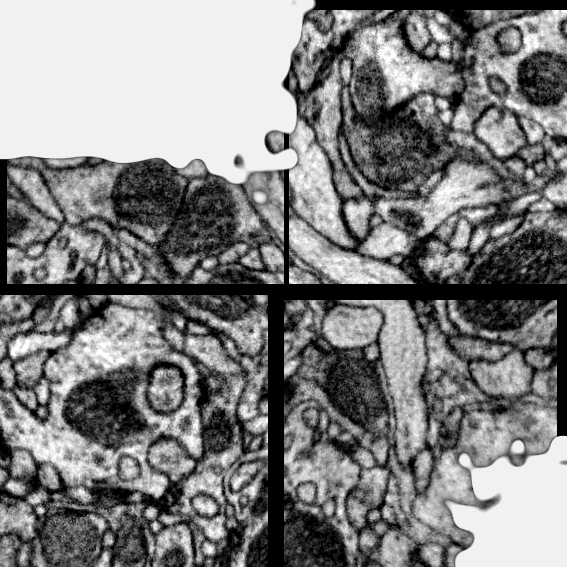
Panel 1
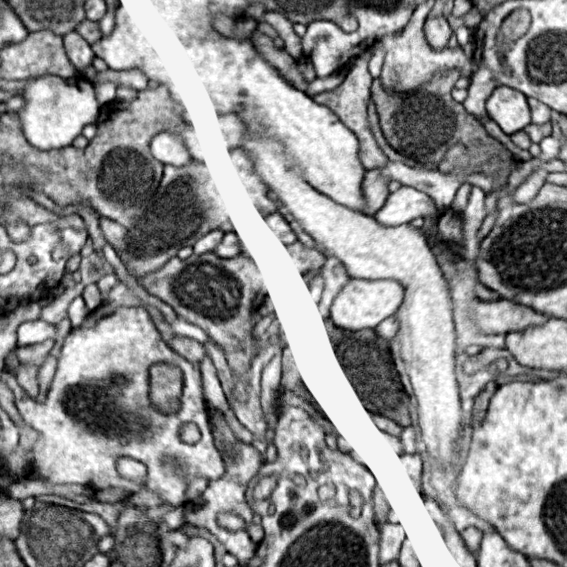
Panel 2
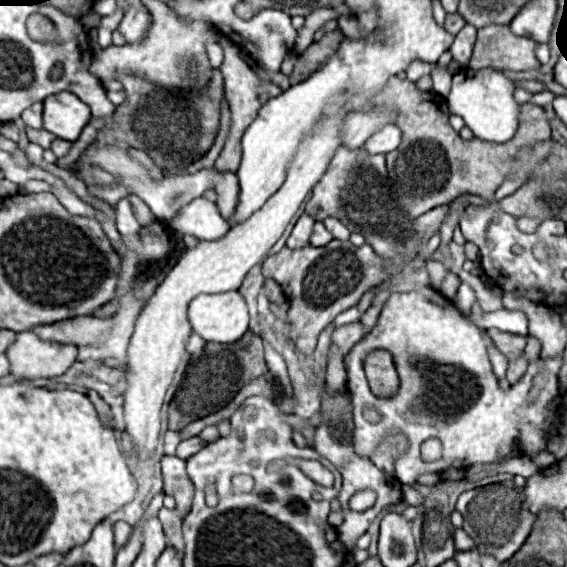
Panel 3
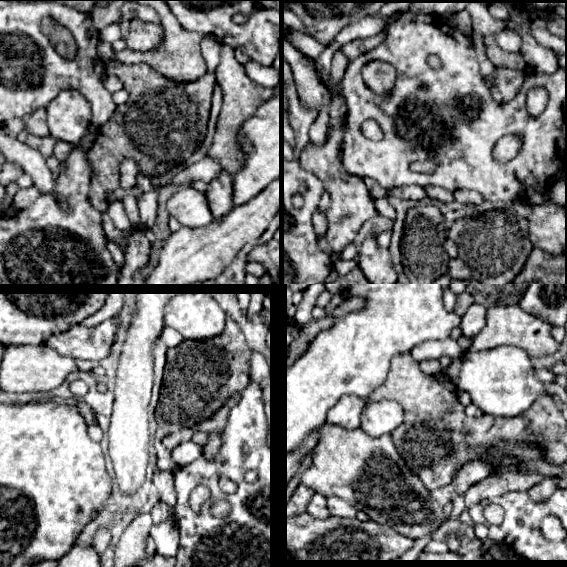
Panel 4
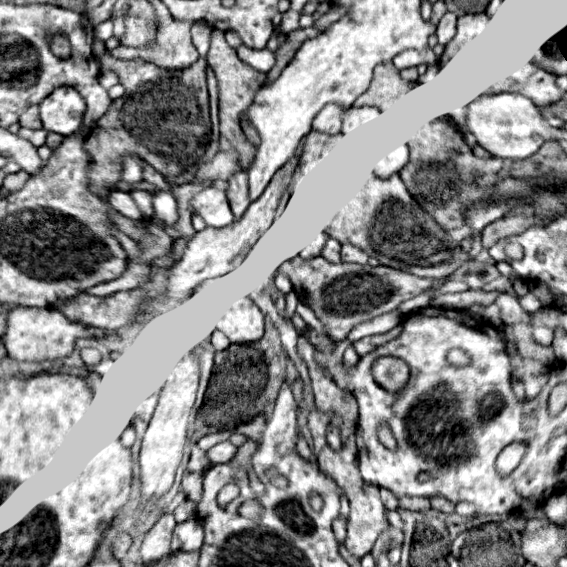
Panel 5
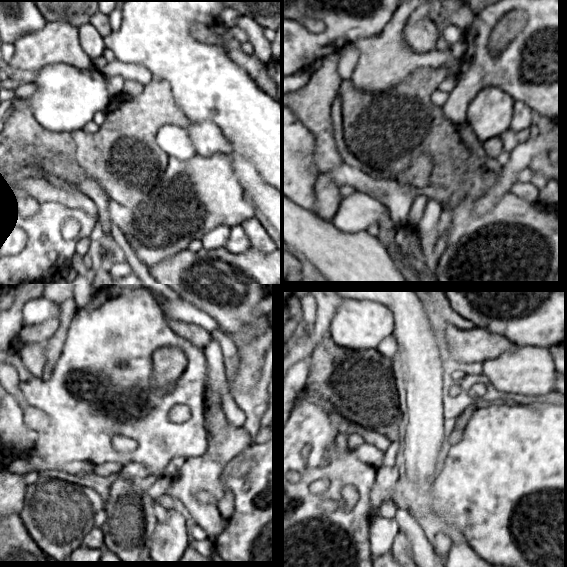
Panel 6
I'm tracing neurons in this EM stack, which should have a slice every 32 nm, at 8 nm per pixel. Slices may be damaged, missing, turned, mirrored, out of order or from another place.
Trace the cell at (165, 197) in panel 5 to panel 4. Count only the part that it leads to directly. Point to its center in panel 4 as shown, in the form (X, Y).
(148, 203)

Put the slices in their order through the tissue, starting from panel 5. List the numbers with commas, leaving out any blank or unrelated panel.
5, 4, 6, 2, 3, 1

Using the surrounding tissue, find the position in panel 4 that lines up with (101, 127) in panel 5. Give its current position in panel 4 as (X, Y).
(105, 134)

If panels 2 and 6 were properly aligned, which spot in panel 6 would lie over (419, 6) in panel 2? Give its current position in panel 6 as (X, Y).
(400, 8)

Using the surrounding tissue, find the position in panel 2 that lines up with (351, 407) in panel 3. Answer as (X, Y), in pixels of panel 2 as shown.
(208, 426)

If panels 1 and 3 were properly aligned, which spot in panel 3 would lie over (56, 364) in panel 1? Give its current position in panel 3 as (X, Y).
(481, 342)

